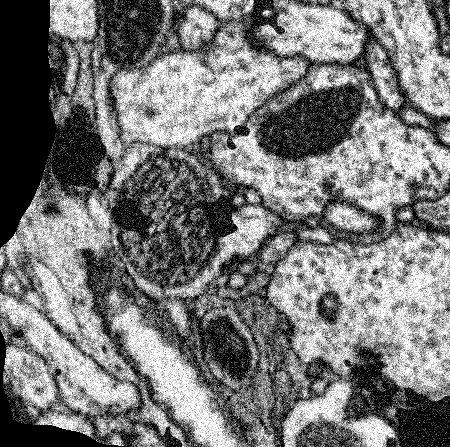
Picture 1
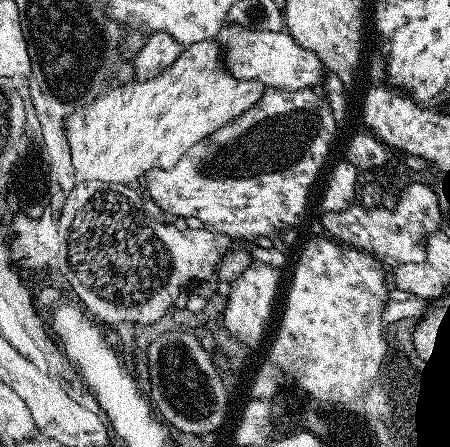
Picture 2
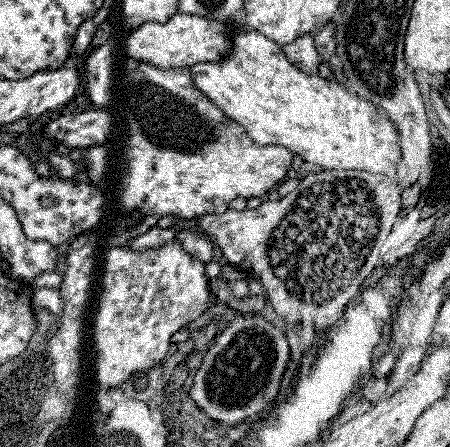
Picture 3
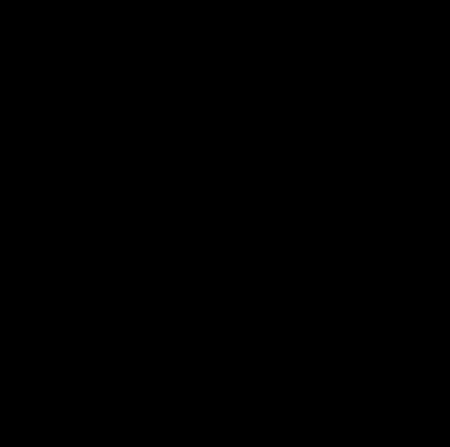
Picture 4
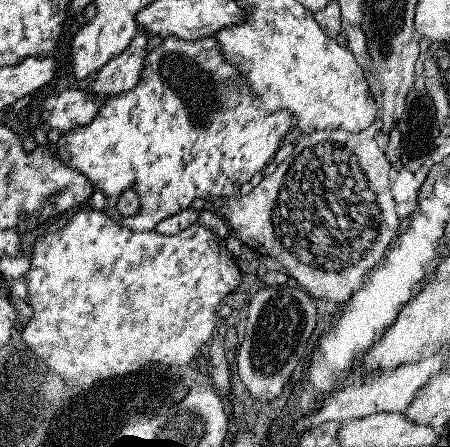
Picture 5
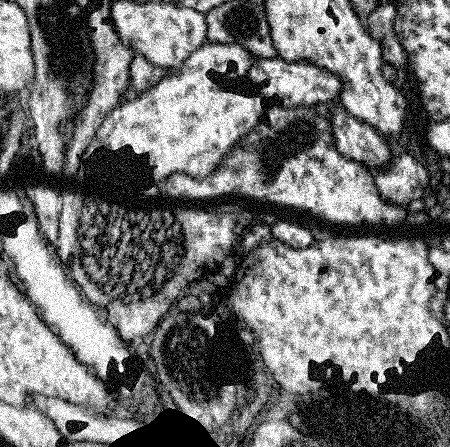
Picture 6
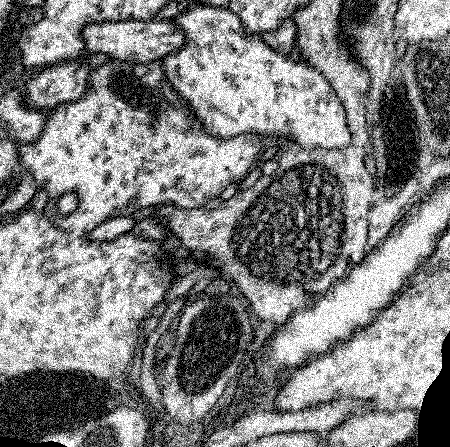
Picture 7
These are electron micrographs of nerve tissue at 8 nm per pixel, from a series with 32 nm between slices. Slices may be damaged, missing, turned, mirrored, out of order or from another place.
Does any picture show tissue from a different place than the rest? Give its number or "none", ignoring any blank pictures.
none

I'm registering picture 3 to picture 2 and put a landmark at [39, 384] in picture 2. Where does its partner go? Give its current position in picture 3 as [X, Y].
[407, 396]

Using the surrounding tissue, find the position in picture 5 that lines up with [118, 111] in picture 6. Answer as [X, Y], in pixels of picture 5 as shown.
[346, 54]

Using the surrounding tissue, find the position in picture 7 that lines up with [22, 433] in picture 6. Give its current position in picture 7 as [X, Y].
[387, 433]

